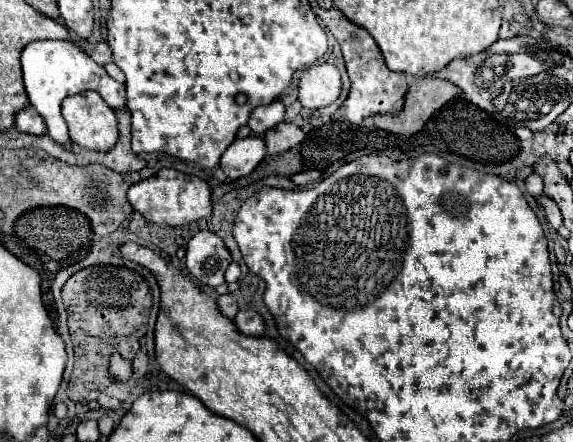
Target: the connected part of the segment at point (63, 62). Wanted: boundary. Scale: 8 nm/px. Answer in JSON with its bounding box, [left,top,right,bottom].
[21,40,123,150]

